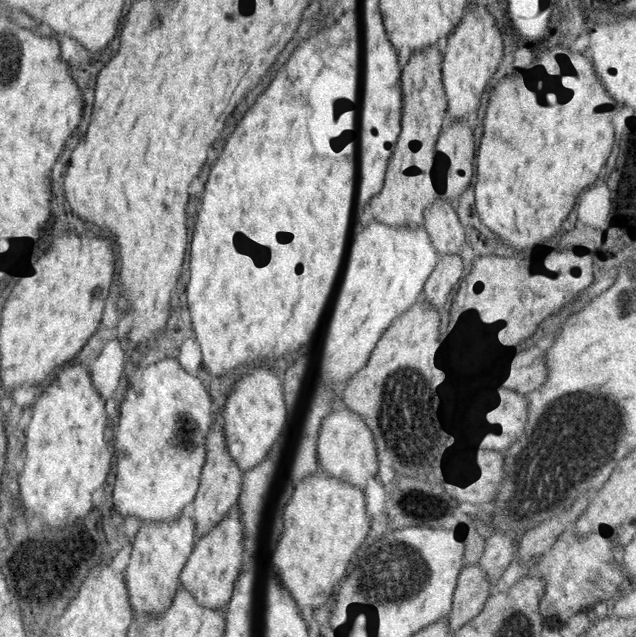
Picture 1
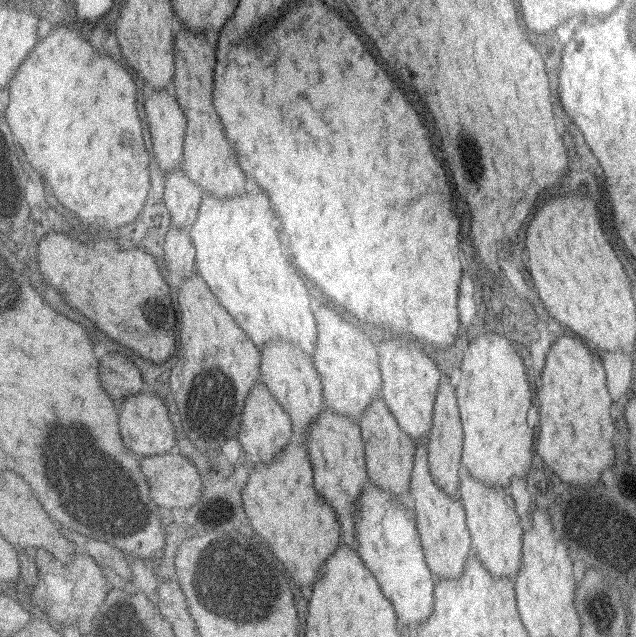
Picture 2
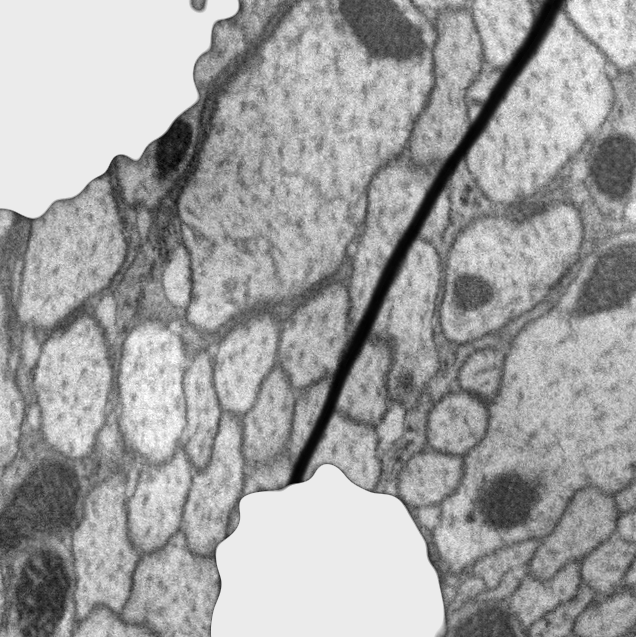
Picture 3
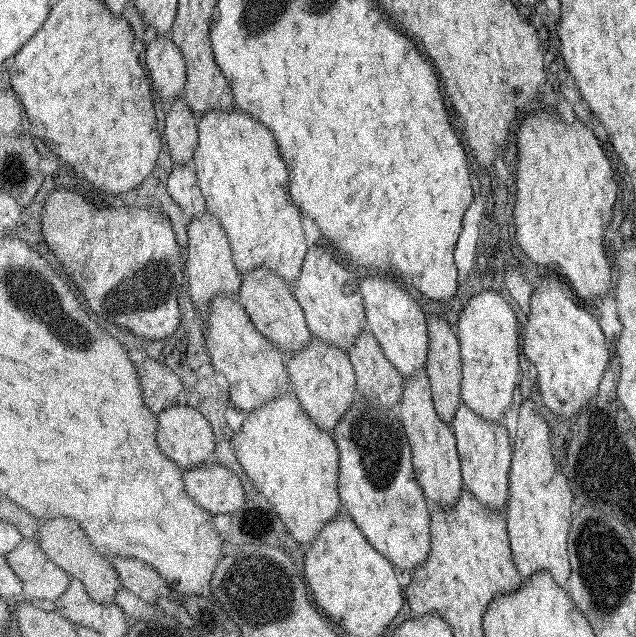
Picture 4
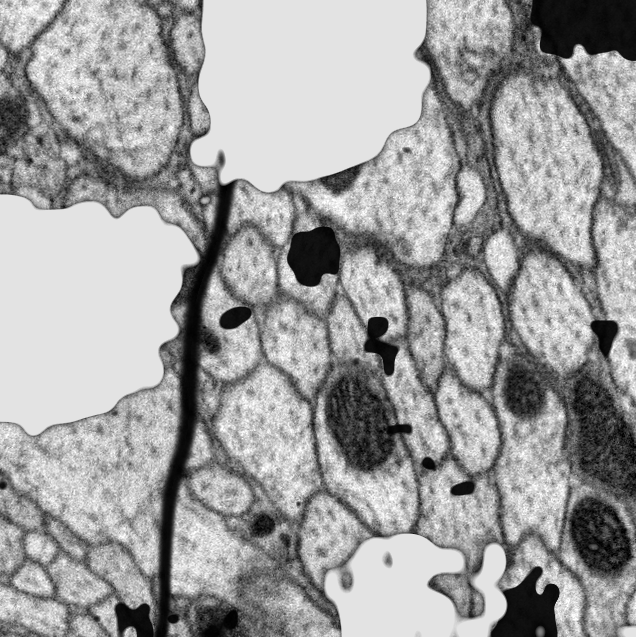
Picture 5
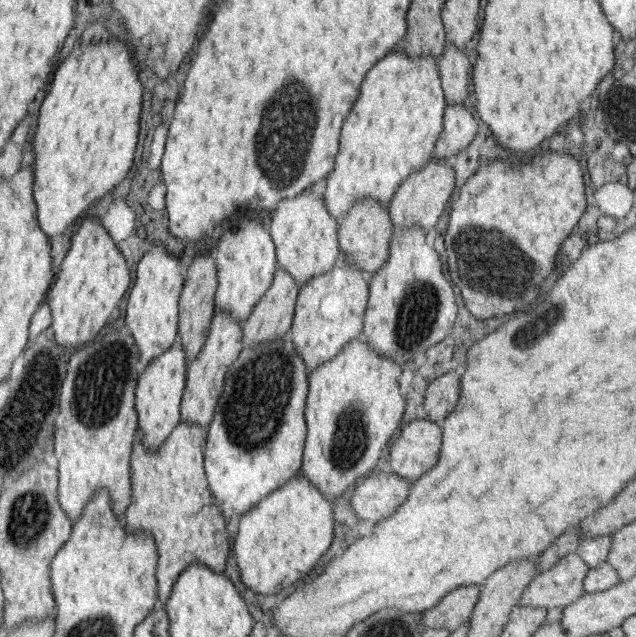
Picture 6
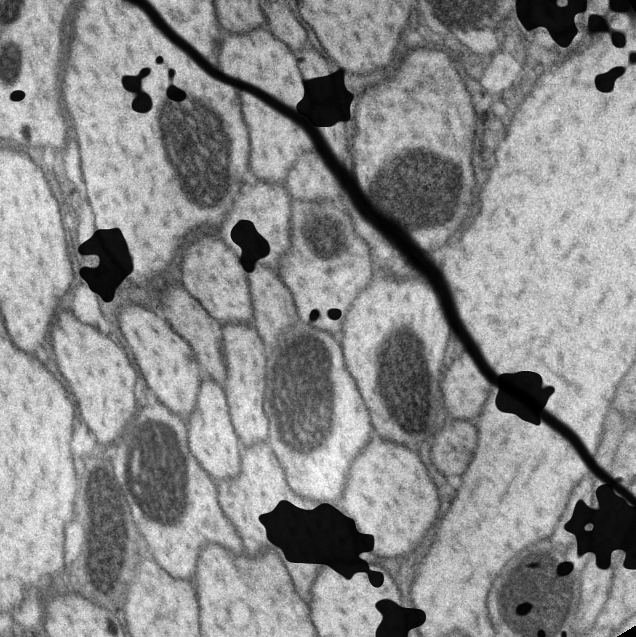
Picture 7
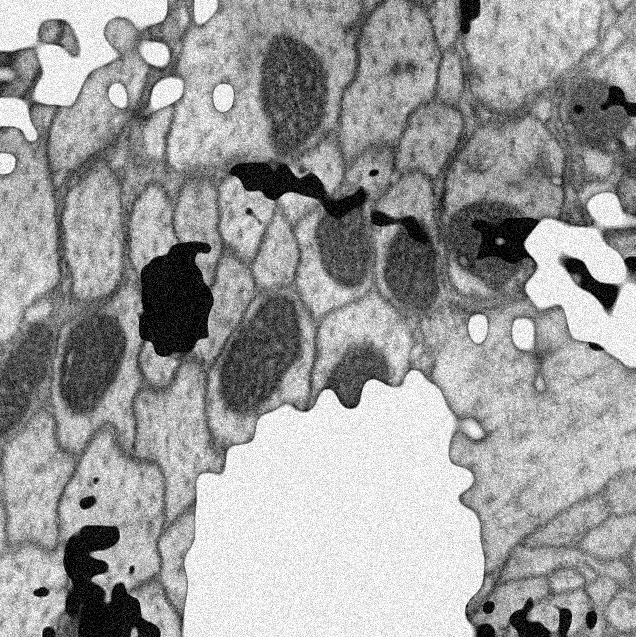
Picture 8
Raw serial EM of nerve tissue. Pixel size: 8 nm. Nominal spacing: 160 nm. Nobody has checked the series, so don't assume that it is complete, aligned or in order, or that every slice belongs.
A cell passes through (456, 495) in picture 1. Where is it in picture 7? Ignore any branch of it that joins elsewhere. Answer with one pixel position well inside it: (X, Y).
(453, 449)

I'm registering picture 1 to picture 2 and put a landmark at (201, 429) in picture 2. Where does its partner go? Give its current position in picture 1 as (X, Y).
(415, 426)

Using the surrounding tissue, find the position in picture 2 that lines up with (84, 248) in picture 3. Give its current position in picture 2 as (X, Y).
(557, 245)

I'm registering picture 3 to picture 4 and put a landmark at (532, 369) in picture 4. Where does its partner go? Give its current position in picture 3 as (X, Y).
(113, 374)

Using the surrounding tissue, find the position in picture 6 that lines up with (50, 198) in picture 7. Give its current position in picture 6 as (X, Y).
(141, 81)

